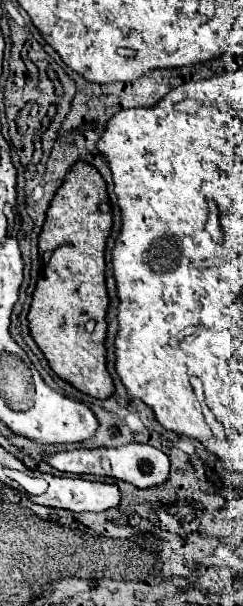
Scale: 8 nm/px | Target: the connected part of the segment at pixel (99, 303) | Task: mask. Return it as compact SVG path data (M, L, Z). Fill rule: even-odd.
M77 161L65 175L63 185L51 199L51 205L45 215L45 223L43 223L43 229L39 235L39 253L43 259L43 273L37 281L35 291L33 291L33 303L31 303L31 309L27 315L29 333L35 339L35 343L39 345L45 359L49 361L51 371L57 377L61 377L63 381L71 383L75 389L79 389L91 397L97 397L97 399L107 399L113 393L113 381L105 369L105 347L103 347L103 339L105 339L105 331L107 331L105 311L109 305L105 277L103 277L103 273L105 273L103 251L105 251L105 241L109 237L113 219L111 219L111 213L105 215L97 209L105 201L107 201L107 187L105 187L105 181L101 179L99 171L85 161ZM87 319L97 321L93 333L85 331Z

